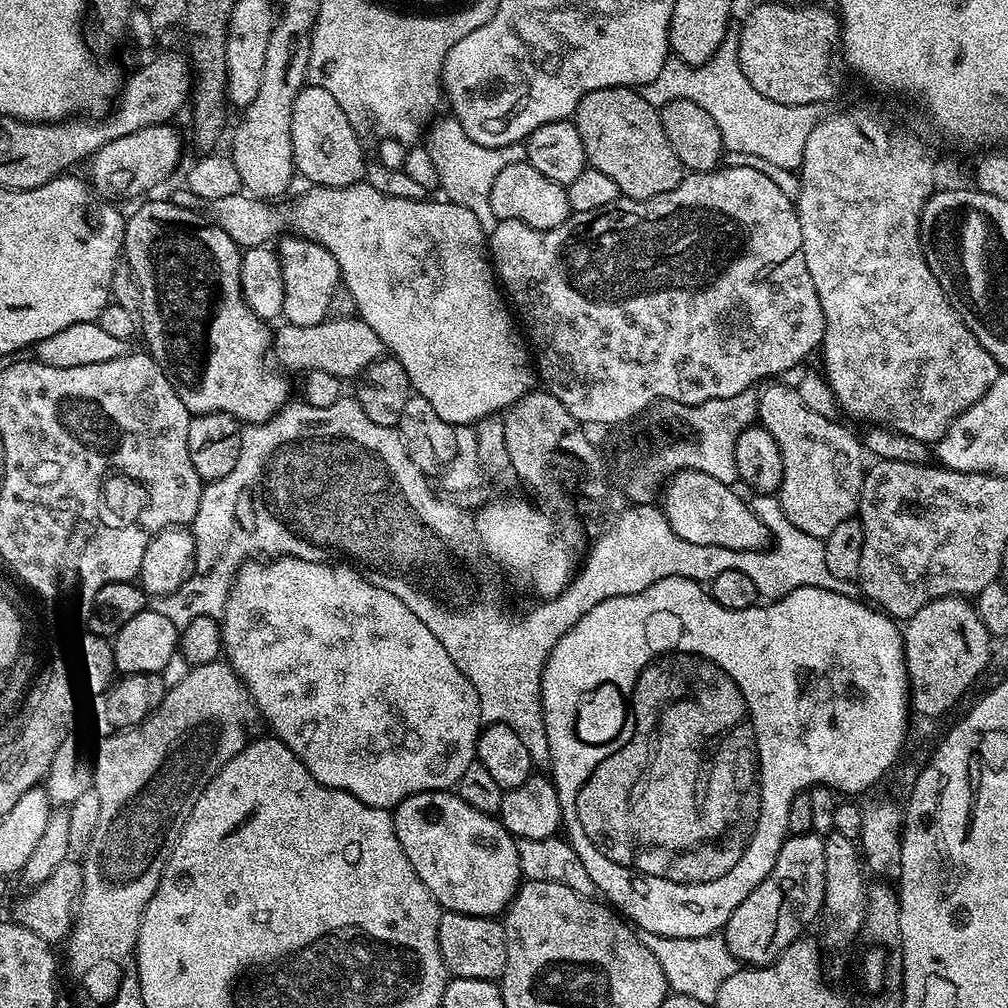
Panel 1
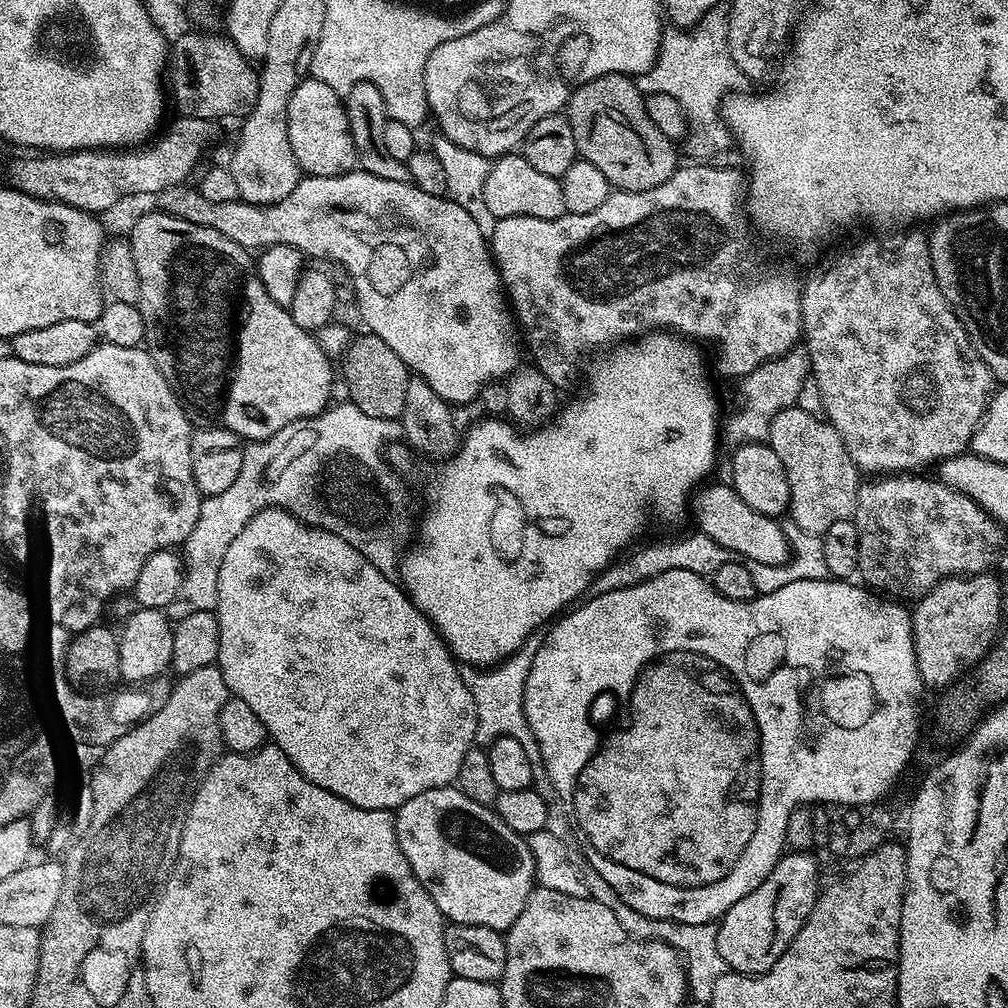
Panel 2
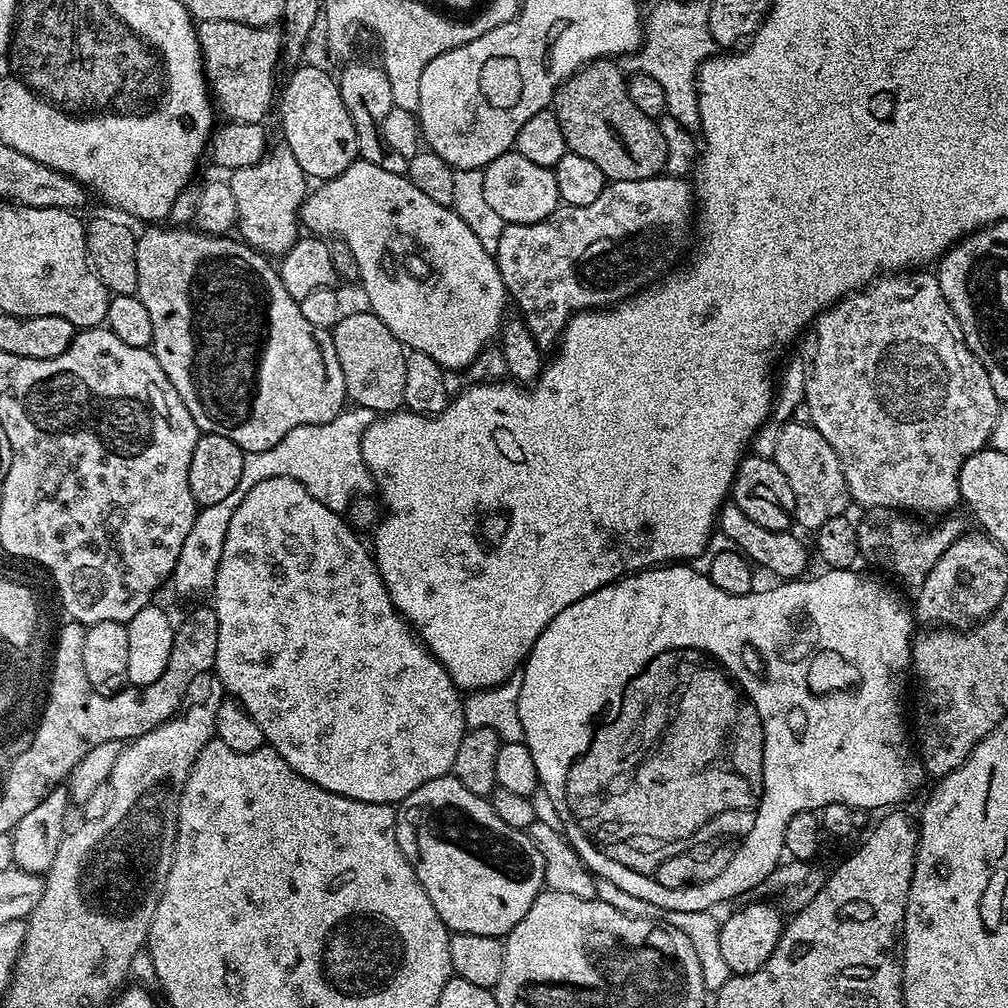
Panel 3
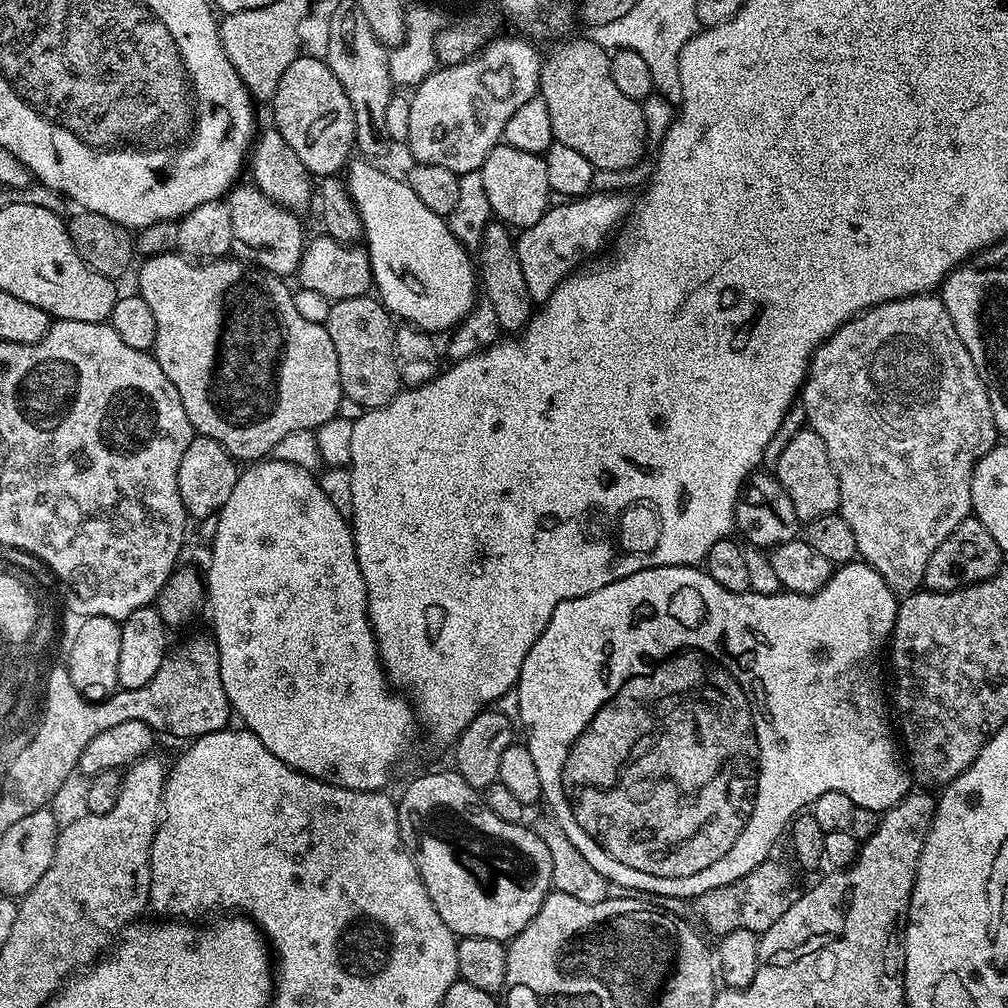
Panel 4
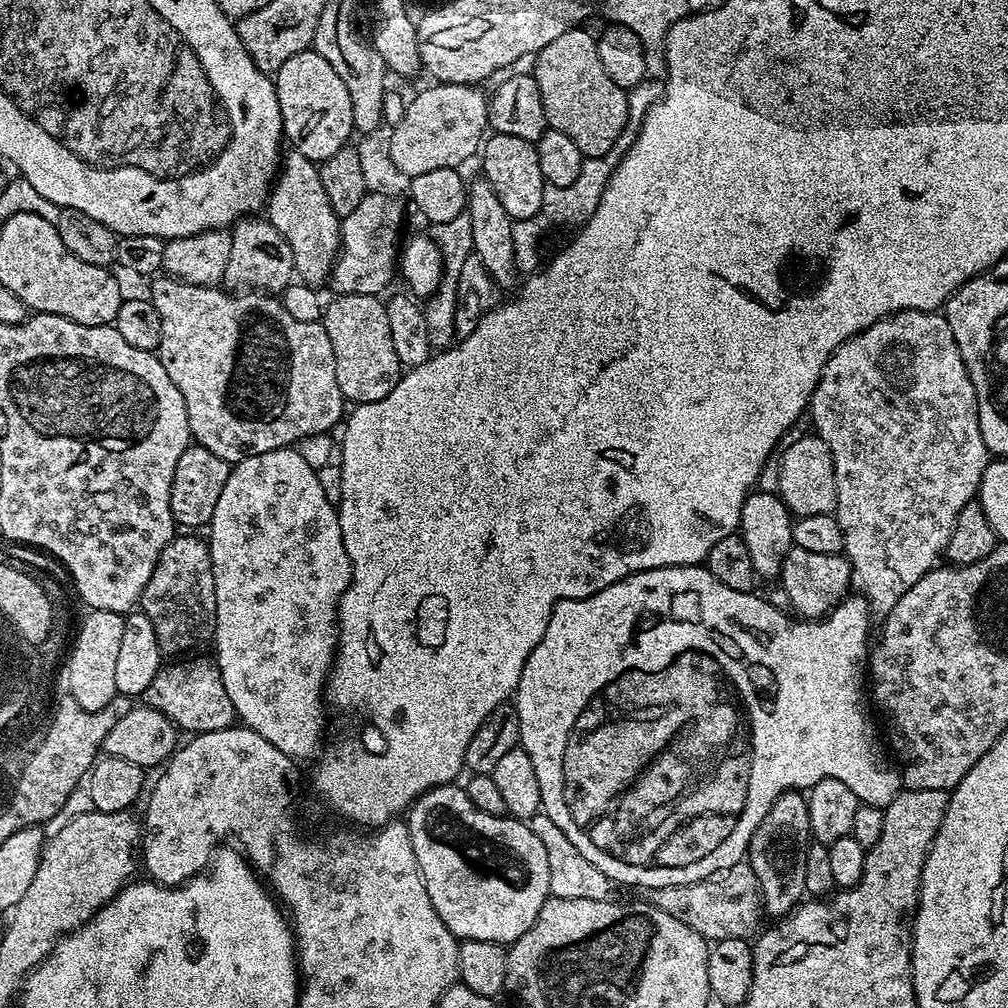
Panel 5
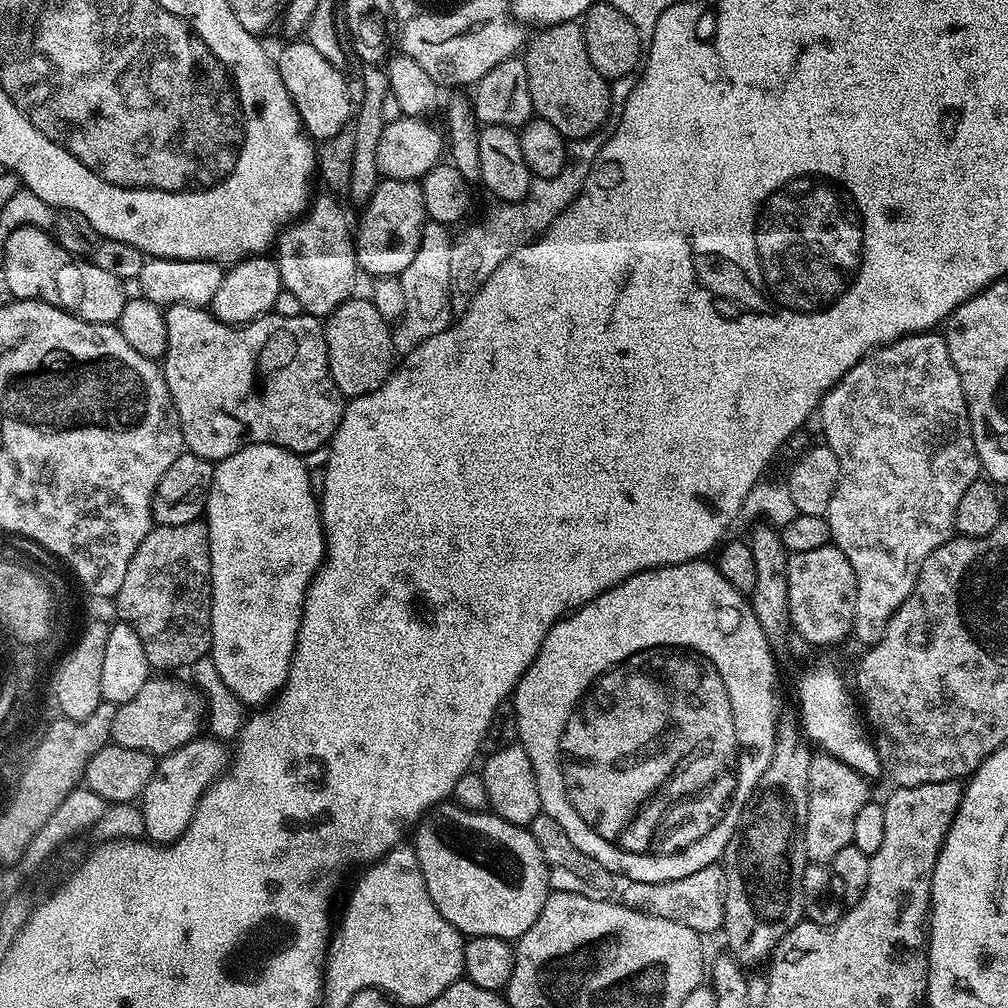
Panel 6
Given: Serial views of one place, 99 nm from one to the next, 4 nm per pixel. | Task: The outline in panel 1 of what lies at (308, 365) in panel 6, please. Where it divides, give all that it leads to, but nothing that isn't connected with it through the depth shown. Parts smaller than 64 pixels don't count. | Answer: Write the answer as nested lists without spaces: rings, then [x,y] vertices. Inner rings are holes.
[[[168,198],[147,200],[129,218],[128,225],[127,220],[123,225],[122,256],[141,287],[138,328],[142,336],[144,332],[148,355],[158,362],[189,414],[222,412],[245,425],[265,424],[289,403],[288,376],[268,368],[273,333],[244,300],[240,281],[242,249],[217,224],[200,224],[199,211],[173,204]]]

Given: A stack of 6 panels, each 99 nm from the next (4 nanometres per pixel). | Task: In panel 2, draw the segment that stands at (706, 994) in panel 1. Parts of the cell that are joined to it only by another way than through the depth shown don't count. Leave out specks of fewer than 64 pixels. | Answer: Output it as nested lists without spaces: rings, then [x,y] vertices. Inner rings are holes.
[[[573,850],[570,854],[570,862],[578,866],[578,874],[582,874],[582,882],[586,882],[589,897],[602,902],[602,906],[610,906],[610,910],[614,910],[614,918],[622,922],[622,930],[626,930],[626,934],[630,934],[636,940],[660,940],[672,947],[675,952],[679,952],[680,959],[684,961],[684,972],[688,975],[688,996],[696,999],[700,1004],[707,1005],[714,994],[714,982],[718,982],[718,978],[722,978],[726,971],[724,960],[718,952],[717,925],[715,923],[683,924],[673,920],[648,920],[645,916],[640,916],[638,910],[630,910],[630,906],[622,902],[620,894],[608,885],[606,878],[602,878],[598,870],[594,870],[594,866],[590,866],[583,852]]]

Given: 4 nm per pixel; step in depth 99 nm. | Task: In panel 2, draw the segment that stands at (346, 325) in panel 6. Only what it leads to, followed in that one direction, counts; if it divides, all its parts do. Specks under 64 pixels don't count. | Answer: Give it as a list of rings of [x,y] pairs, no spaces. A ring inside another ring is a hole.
[[[371,334],[358,335],[351,341],[342,355],[344,373],[342,379],[349,386],[350,403],[358,406],[362,414],[370,414],[370,418],[383,420],[399,420],[411,373],[390,346],[382,342],[382,338]]]

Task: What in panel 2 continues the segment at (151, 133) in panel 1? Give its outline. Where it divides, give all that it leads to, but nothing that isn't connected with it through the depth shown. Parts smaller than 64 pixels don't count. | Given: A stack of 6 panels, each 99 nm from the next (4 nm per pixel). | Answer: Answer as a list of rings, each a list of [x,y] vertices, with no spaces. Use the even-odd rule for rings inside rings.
[[[180,116],[168,129],[165,127],[155,139],[135,150],[84,148],[78,152],[28,154],[25,155],[28,156],[25,160],[16,160],[9,166],[7,183],[16,191],[25,192],[39,200],[53,200],[59,204],[74,206],[83,212],[104,214],[107,208],[114,207],[119,200],[124,200],[127,196],[155,197],[171,184],[185,183],[191,177],[194,166],[205,155],[204,151],[215,142],[220,127],[221,125],[215,120],[200,120],[197,116]]]

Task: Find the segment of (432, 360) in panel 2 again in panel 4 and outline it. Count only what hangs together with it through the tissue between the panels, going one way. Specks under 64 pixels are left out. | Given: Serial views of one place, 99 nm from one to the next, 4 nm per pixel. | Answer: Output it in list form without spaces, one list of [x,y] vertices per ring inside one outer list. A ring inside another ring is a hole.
[[[360,158],[357,161],[356,165],[353,163],[347,169],[349,172],[346,183],[364,227],[362,240],[370,258],[375,295],[393,317],[405,325],[429,334],[444,331],[447,333],[455,329],[468,319],[478,303],[478,268],[473,257],[472,260],[468,257],[471,256],[469,249],[464,248],[462,242],[458,242],[447,219],[434,214],[434,210],[428,209],[419,200],[418,194],[410,190],[407,179],[400,177],[399,180],[398,177],[375,168],[372,165],[375,163],[367,159]]]

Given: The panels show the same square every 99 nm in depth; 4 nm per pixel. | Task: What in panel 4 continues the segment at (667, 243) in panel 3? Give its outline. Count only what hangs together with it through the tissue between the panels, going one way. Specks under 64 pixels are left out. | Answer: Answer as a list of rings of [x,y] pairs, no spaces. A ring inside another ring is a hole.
[[[600,190],[595,194],[578,196],[565,199],[563,202],[553,203],[548,211],[534,222],[534,226],[523,229],[515,237],[514,243],[518,254],[518,263],[522,266],[522,275],[526,277],[526,290],[530,290],[530,298],[533,302],[543,302],[550,298],[552,291],[563,282],[566,276],[571,276],[585,262],[591,261],[601,251],[604,239],[611,237],[623,225],[630,215],[630,200],[619,196],[612,190]]]

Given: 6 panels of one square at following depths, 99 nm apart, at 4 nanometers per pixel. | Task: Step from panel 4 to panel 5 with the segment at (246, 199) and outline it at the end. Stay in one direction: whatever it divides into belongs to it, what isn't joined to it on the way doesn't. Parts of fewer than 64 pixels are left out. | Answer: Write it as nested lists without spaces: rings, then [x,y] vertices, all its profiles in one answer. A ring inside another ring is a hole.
[[[241,218],[231,225],[232,245],[230,246],[230,262],[226,262],[226,274],[223,283],[232,290],[255,290],[261,294],[279,294],[287,284],[293,283],[296,267],[290,254],[290,246],[278,230],[267,218]]]

